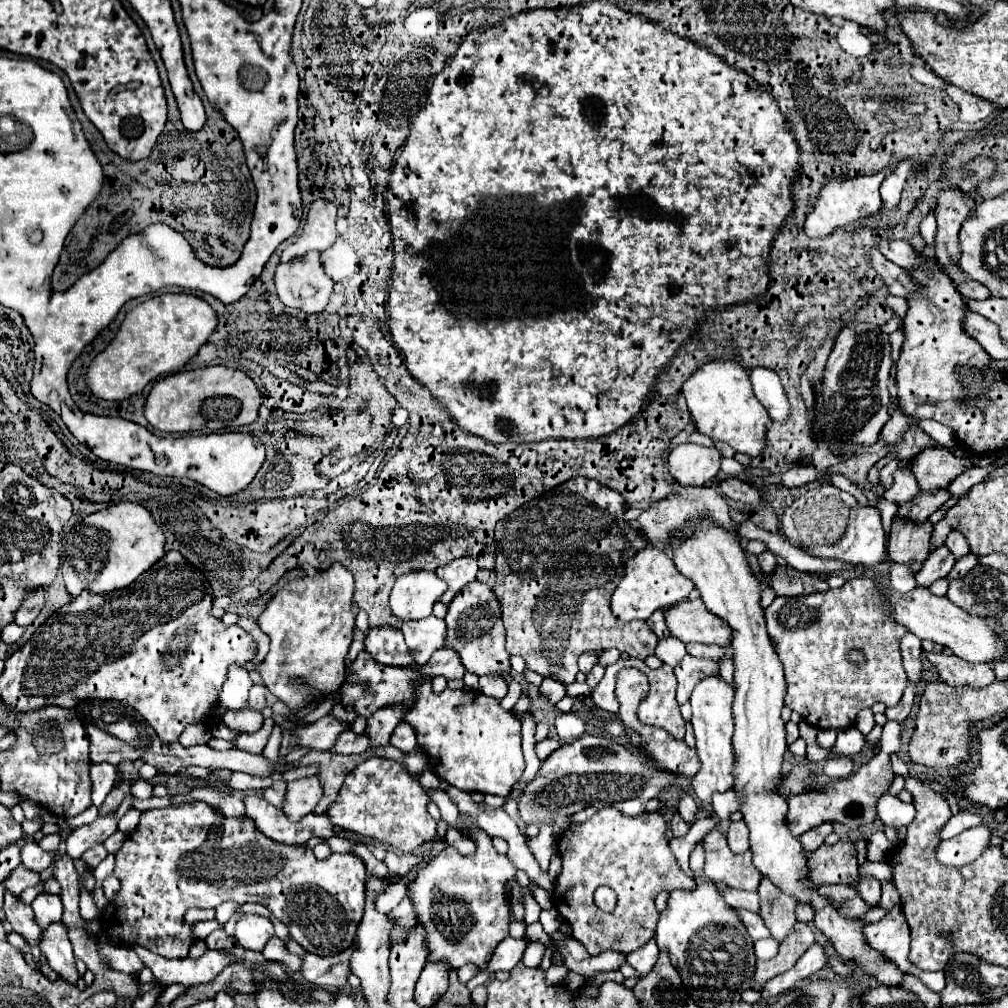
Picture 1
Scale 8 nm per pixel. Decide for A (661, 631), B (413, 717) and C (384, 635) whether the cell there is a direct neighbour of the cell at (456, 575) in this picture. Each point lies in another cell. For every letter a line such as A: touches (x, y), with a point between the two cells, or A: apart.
A: apart
B: apart
C: apart

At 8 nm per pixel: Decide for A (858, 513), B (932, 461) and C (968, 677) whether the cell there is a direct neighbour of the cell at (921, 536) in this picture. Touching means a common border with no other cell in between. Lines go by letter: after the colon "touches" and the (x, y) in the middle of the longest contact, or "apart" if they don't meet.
A: touches (887, 547)
B: apart
C: apart

